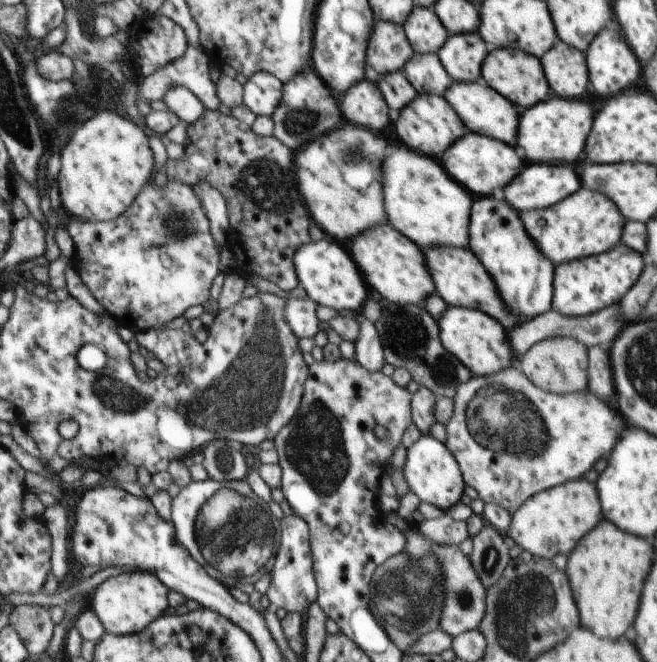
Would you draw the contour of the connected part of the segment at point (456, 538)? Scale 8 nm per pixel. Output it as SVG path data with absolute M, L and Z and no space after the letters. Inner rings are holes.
M443 513L434 519L425 519L417 526L422 538L438 546L457 546L468 538L466 522L459 521Z

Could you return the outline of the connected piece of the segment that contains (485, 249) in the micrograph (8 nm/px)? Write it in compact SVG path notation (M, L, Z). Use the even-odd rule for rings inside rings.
M492 195L478 198L471 206L469 249L474 256L478 256L494 280L498 296L502 298L506 310L529 321L536 315L551 310L555 266L550 258L538 250L538 246L534 246L534 240L530 234L526 234L526 228L518 214L520 212L506 200L498 202Z

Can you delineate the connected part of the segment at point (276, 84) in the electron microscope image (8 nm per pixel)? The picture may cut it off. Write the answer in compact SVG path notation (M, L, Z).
M256 72L243 85L244 102L254 114L271 117L282 100L283 82L266 72Z

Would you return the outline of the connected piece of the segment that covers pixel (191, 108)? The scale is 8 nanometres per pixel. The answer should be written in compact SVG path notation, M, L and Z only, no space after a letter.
M172 86L162 100L176 120L186 121L188 124L201 121L202 114L207 109L201 99L186 87Z

